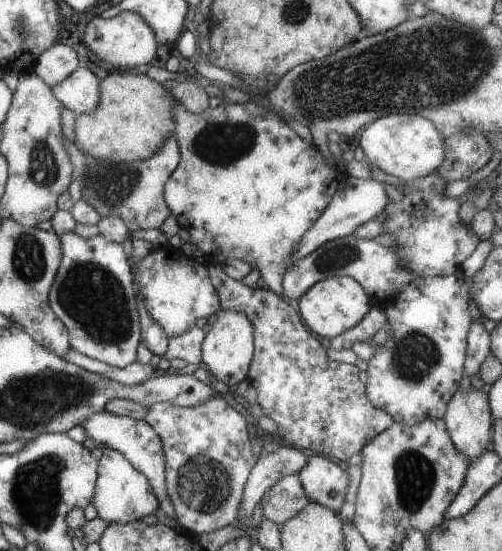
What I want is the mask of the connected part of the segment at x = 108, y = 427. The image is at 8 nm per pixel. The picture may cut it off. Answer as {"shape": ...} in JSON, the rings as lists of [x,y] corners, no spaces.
{"shape":[[[101,412],[89,416],[81,424],[81,428],[85,430],[85,437],[92,438],[97,446],[103,446],[104,448],[109,448],[123,454],[123,458],[141,472],[145,478],[149,480],[149,486],[153,490],[153,496],[157,498],[157,504],[159,504],[159,509],[164,513],[164,516],[170,520],[174,521],[174,526],[169,527],[175,532],[180,532],[177,530],[177,524],[175,524],[175,514],[173,512],[173,506],[167,497],[164,486],[164,460],[162,458],[161,442],[157,438],[157,434],[151,430],[151,426],[147,422],[133,420],[133,418],[115,416],[115,414],[109,414],[107,412]]]}

